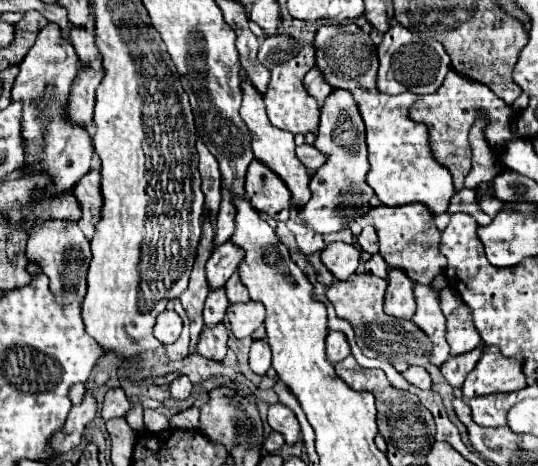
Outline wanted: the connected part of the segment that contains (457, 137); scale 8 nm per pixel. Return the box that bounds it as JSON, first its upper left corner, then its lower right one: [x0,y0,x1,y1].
[411,71,517,191]

